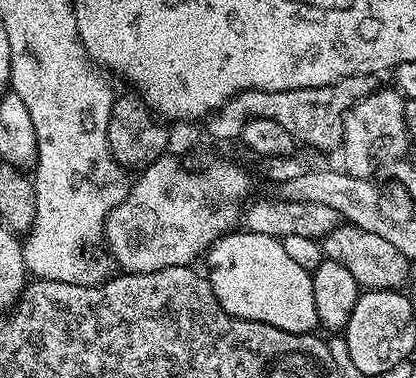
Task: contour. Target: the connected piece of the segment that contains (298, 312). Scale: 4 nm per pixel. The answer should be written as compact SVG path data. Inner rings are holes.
M230 232L214 242L203 258L217 303L231 316L271 324L283 328L283 332L308 334L316 331L319 323L312 273L299 268L299 264L283 252L280 240L266 234L237 233Z

